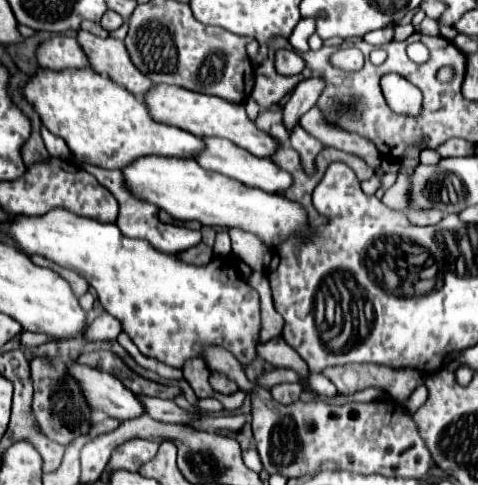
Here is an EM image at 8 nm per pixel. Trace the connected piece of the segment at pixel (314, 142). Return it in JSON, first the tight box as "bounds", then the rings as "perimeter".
{"bounds":[291,124,325,174],"perimeter":[[[299,124],[291,130],[291,146],[301,154],[303,158],[303,166],[307,170],[307,174],[311,174],[311,170],[315,168],[313,162],[315,162],[315,156],[325,148],[323,142],[319,142],[315,136],[307,134]]]}

